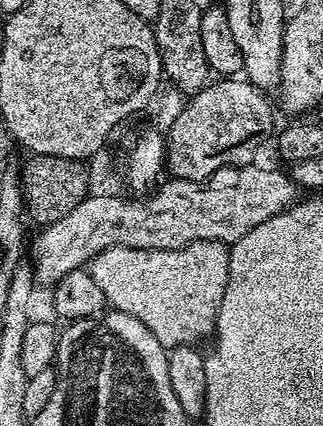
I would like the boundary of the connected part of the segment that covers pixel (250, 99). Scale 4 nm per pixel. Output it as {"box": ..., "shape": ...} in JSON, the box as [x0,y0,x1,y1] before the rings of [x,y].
{"box":[164,76,276,180],"shape":[[[242,76],[211,81],[200,93],[189,95],[190,103],[175,116],[170,131],[164,134],[169,177],[204,180],[220,172],[220,168],[251,165],[258,149],[269,138],[271,141],[276,130],[274,110],[266,98],[269,97]]]}

